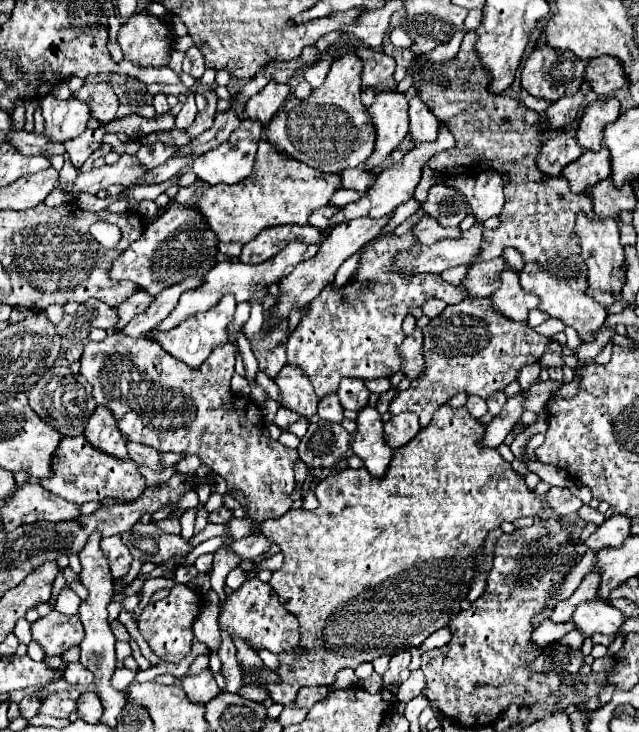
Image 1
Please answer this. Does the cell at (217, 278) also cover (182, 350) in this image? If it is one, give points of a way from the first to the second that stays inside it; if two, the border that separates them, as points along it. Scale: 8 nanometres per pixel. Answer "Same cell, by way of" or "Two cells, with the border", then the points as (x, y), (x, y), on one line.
Two cells, with the border (155, 330), (169, 331), (192, 315), (208, 312), (229, 294), (234, 294), (237, 304)

